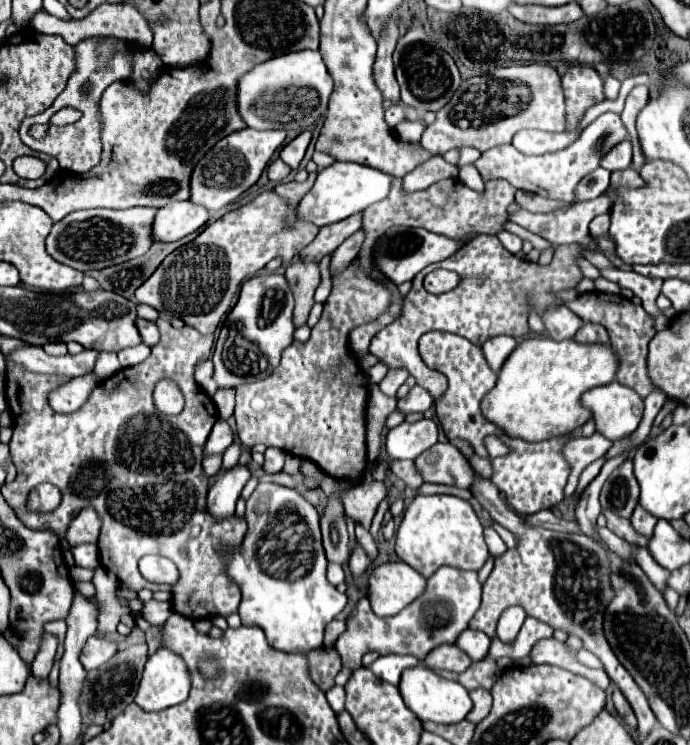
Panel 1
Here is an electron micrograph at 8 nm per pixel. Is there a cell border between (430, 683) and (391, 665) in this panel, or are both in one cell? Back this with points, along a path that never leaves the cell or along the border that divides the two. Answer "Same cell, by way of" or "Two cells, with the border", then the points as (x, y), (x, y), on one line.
Two cells, with the border (398, 686), (402, 673), (406, 669), (412, 668), (413, 666), (417, 666), (417, 664), (420, 664), (421, 662)

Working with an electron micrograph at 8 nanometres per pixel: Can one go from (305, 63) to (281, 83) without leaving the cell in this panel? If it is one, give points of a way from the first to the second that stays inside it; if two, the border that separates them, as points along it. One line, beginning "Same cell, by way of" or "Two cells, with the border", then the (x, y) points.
Same cell, by way of (293, 69)

